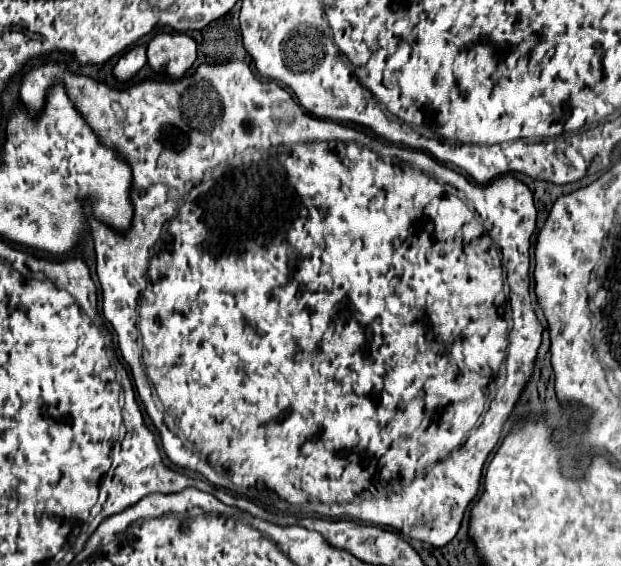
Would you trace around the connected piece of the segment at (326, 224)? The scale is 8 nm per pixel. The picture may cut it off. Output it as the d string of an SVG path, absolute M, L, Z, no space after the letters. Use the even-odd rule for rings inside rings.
M47 61L21 75L19 93L23 103L27 101L27 107L39 107L47 87L51 87L55 79L67 83L71 101L83 111L95 133L99 133L107 145L115 145L133 169L131 201L135 215L131 229L117 235L111 233L107 225L91 219L91 235L97 253L97 277L103 289L103 315L119 335L121 355L131 367L133 383L147 415L161 433L167 457L177 467L197 471L213 485L237 495L247 495L247 499L271 505L275 495L287 501L285 509L281 509L283 511L287 511L291 503L315 513L323 511L323 515L327 513L325 517L347 517L379 527L391 527L405 537L435 547L447 545L457 535L465 509L479 491L485 459L501 439L503 423L533 373L533 359L541 343L543 327L529 293L529 247L537 221L537 209L529 187L513 175L501 175L487 185L469 183L465 175L433 161L427 153L407 153L403 147L381 145L353 127L315 119L307 115L275 81L257 79L243 61L215 65L201 63L193 73L187 73L181 79L143 79L121 87L109 87L91 77L77 75L67 63ZM189 121L209 121L209 131L195 129ZM359 143L375 143L381 145L383 151L371 151L367 145Z

